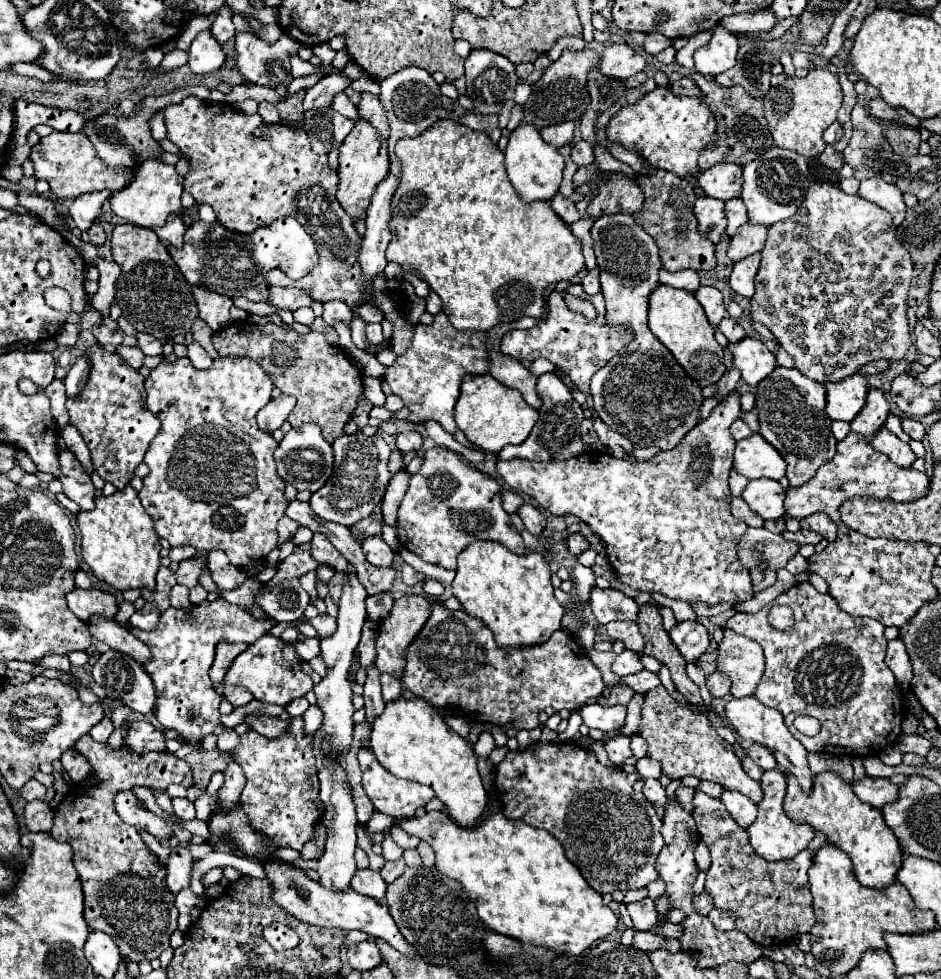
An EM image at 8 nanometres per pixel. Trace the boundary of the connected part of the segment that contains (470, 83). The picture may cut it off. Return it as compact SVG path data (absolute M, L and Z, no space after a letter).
M473 50L465 60L467 96L479 114L499 114L505 100L513 98L517 86L515 66L491 50Z

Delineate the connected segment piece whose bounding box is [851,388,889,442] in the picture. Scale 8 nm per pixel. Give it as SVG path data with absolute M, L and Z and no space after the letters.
M871 388L865 408L851 422L851 432L865 438L867 442L871 442L871 438L885 424L887 416L889 416L889 404L887 404L883 392L877 388Z

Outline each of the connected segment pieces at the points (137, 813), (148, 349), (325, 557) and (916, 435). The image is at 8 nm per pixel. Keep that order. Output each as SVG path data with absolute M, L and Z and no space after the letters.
M119 792L115 796L115 808L121 820L139 832L149 832L159 844L169 840L173 836L173 830L165 824L163 818L155 816L153 812L141 808L137 796L133 792Z
M137 332L137 340L139 340L139 348L143 354L149 354L149 356L161 356L163 354L163 344L161 340L153 338L151 334L147 332Z
M313 534L313 540L311 540L313 548L311 548L311 556L319 562L319 564L333 564L337 572L345 572L345 564L347 560L341 556L341 552L337 552L333 548L333 544L321 536L321 534Z
M907 418L907 420L901 422L901 426L903 426L903 430L905 430L913 440L923 440L923 438L925 438L925 428L923 428L923 424L921 424L919 420Z

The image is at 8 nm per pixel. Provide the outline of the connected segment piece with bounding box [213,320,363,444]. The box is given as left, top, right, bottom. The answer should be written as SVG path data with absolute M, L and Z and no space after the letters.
M245 320L233 322L221 332L215 332L213 346L219 356L241 356L255 360L283 394L291 394L297 398L297 406L287 418L293 428L305 422L319 424L319 428L323 430L323 438L329 444L333 444L335 438L345 434L345 424L349 422L353 410L359 404L359 396L363 394L361 370L351 364L351 360L339 346L331 346L321 332L299 334L287 326L259 326Z

